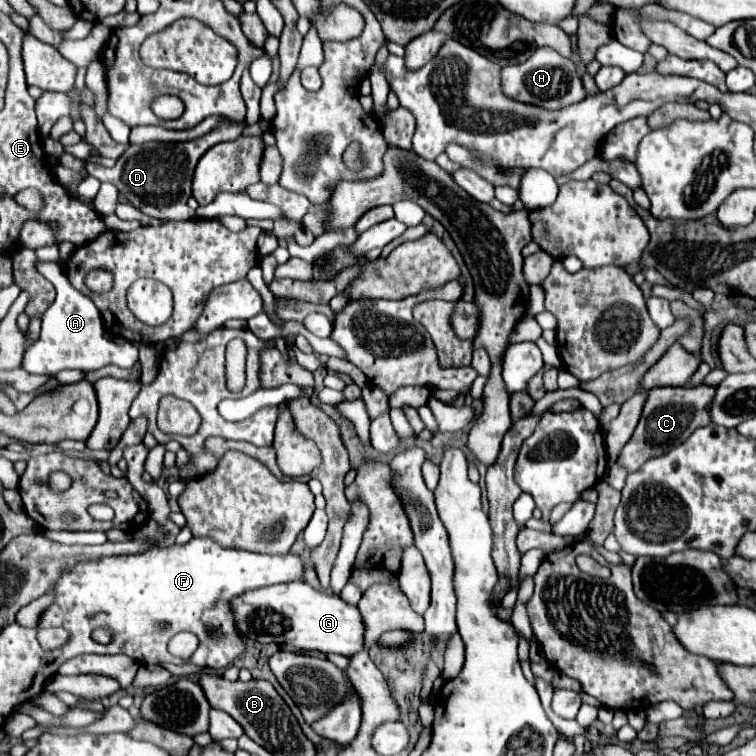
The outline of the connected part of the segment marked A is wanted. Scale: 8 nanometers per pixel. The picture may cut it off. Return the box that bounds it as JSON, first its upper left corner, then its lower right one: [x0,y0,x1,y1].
[22,262,140,376]

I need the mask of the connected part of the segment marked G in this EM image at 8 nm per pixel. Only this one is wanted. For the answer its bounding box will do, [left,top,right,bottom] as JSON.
[232,582,364,656]

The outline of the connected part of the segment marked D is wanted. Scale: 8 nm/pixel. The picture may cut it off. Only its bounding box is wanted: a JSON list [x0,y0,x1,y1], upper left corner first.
[86,118,246,220]

